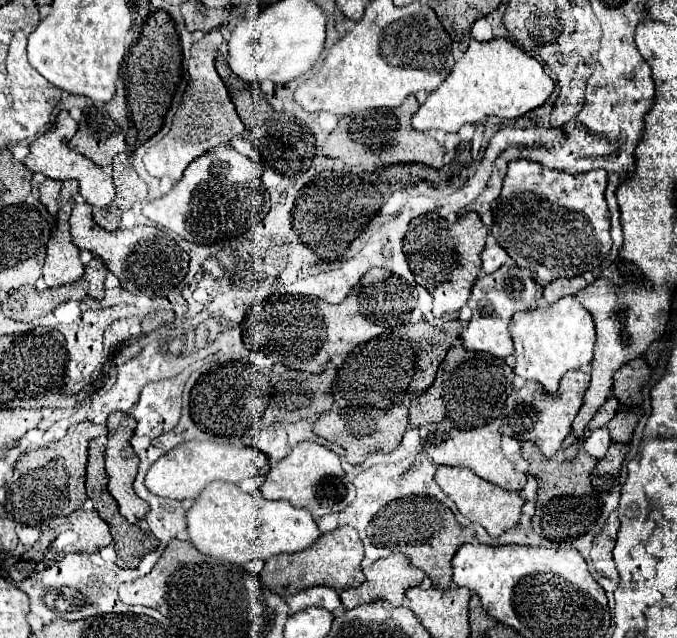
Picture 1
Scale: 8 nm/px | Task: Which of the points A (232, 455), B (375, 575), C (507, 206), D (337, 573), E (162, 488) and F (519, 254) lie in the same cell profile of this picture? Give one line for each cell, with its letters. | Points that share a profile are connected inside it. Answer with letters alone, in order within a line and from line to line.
A E
B
C F
D

